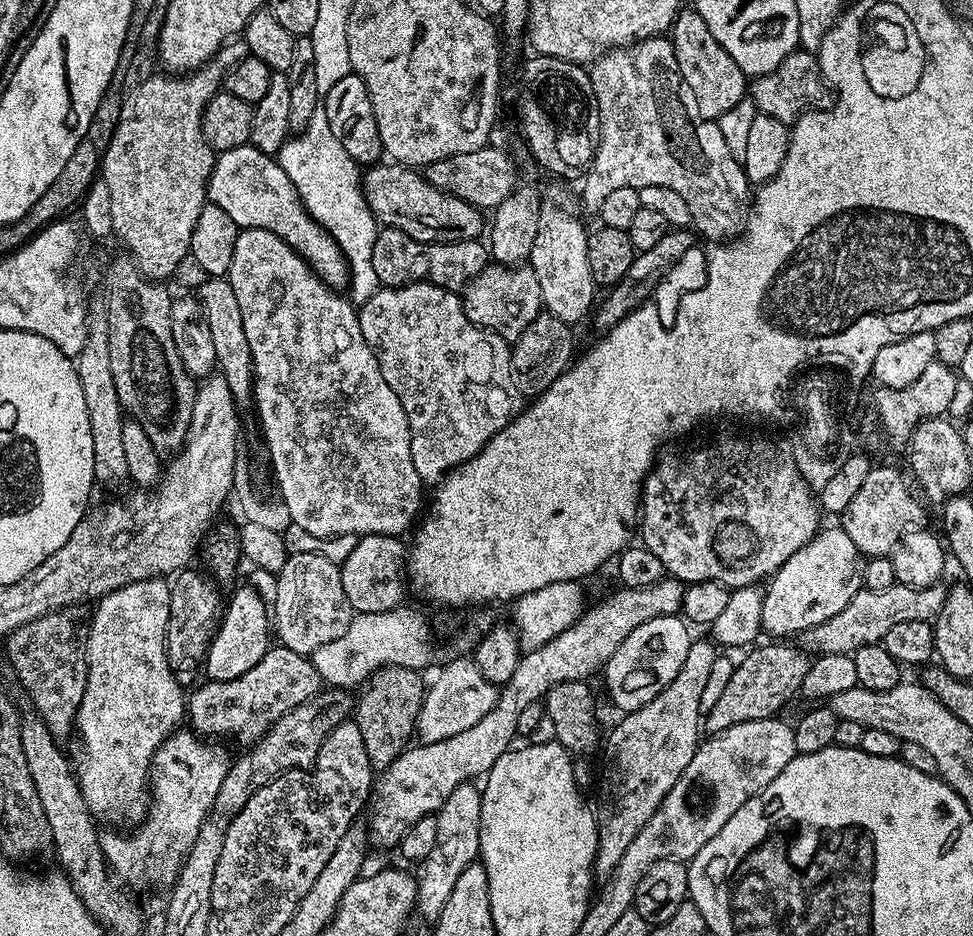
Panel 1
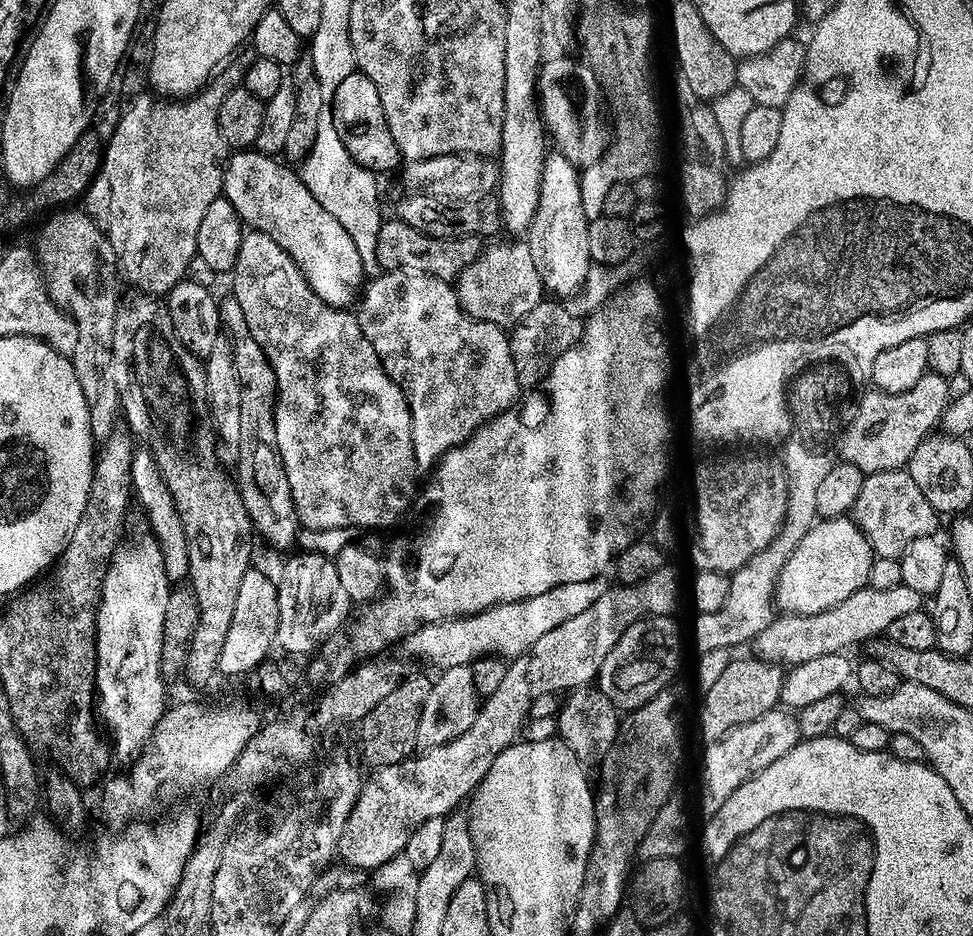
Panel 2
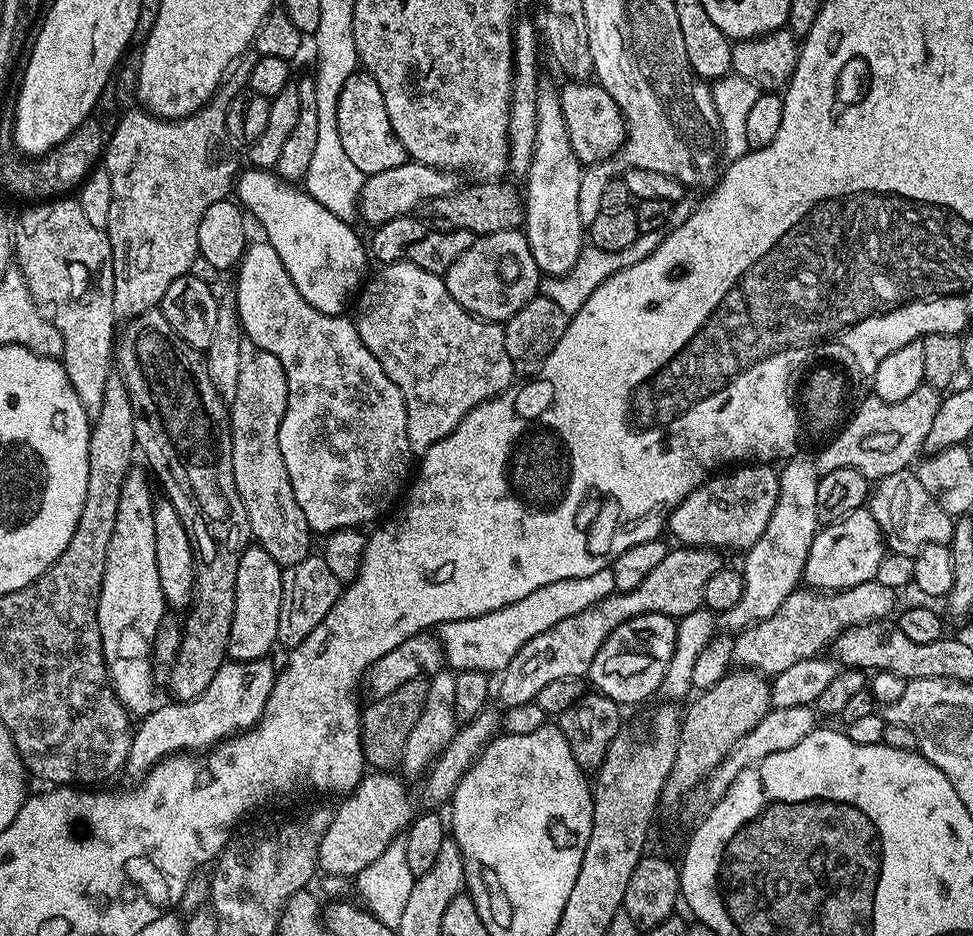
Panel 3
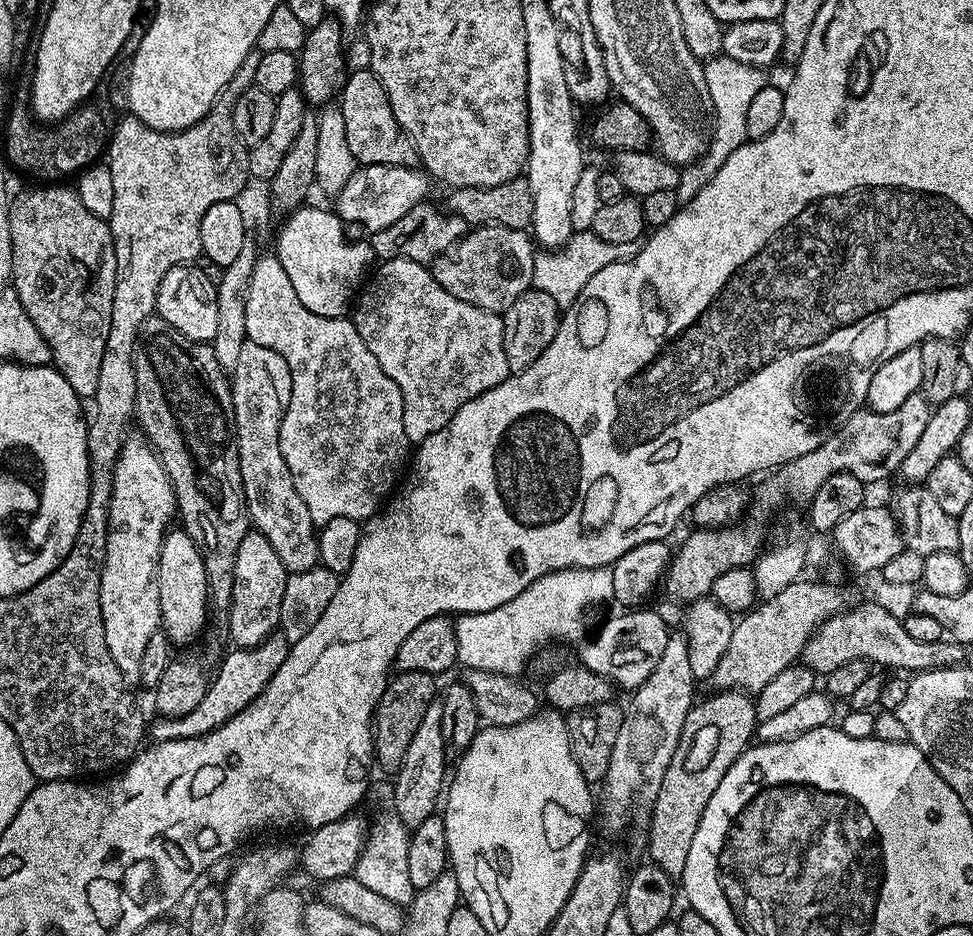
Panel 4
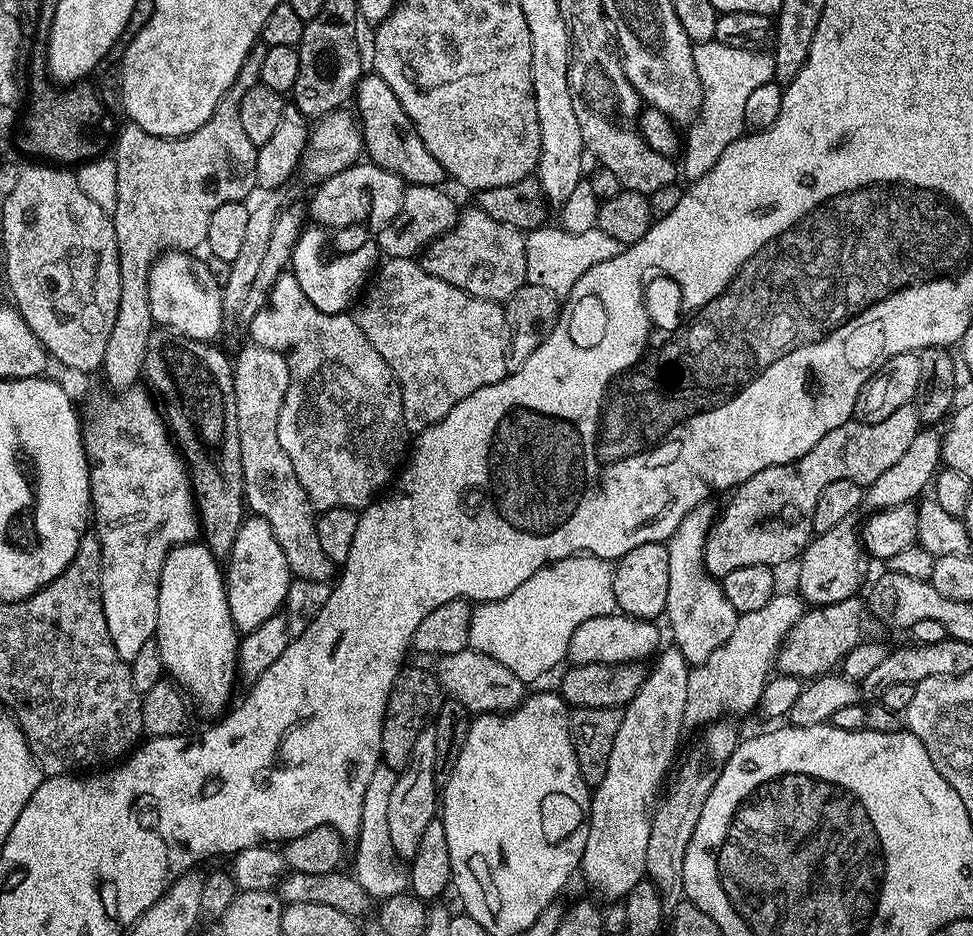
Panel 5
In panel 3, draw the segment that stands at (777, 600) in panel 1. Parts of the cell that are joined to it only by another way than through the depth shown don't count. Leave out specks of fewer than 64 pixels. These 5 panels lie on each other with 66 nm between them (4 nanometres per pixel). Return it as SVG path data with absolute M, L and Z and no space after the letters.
M862 507L846 514L846 518L838 522L823 525L817 531L804 563L802 580L809 589L826 592L841 592L843 588L862 586L862 582L876 579L878 565L885 554L882 530L867 507Z

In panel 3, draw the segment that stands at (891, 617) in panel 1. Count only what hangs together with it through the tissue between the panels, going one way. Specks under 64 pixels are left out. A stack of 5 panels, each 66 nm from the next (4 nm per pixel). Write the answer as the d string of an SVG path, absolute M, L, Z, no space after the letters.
M877 580L862 586L843 588L841 592L797 590L791 592L770 618L752 624L732 641L732 658L741 669L755 670L769 678L789 669L794 662L819 657L824 647L835 645L838 637L854 626L869 624L893 615L897 593Z

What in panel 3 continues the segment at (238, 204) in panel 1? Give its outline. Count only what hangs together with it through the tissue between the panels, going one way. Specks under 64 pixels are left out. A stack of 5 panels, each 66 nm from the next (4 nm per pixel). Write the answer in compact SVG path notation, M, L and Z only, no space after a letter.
M245 168L234 185L235 199L253 221L256 219L260 223L267 244L278 250L278 258L282 258L294 286L298 286L298 294L322 314L341 315L344 307L353 303L366 280L364 263L370 256L365 241L364 244L360 241L349 221L330 214L330 210L303 187L283 180L275 171L266 168Z

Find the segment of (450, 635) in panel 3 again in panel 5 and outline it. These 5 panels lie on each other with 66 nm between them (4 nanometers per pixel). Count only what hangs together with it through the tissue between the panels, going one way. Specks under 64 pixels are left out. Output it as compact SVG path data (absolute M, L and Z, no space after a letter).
M587 554L567 556L554 561L553 564L547 564L545 568L530 574L530 578L526 578L526 582L522 582L522 586L518 586L514 594L506 594L506 598L501 600L486 600L473 607L468 634L469 645L482 654L488 654L502 662L502 665L509 667L525 682L532 682L539 676L546 675L551 668L565 663L572 631L582 626L586 618L611 616L617 611L614 598L615 569L613 561Z

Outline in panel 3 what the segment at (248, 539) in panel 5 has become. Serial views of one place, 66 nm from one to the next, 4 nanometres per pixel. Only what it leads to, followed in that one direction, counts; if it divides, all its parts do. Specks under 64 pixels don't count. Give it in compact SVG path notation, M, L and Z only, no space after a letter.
M250 546L238 562L238 586L234 602L234 622L230 626L228 655L231 659L250 662L262 660L269 655L272 647L277 647L278 618L282 610L282 575L281 565L266 554L259 546Z

